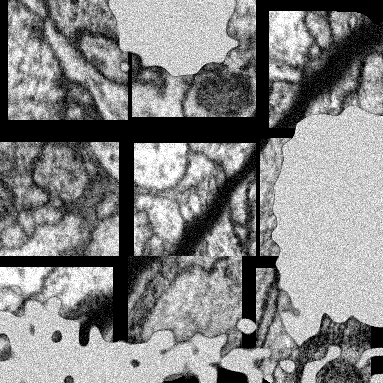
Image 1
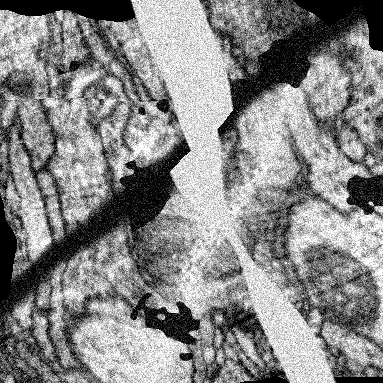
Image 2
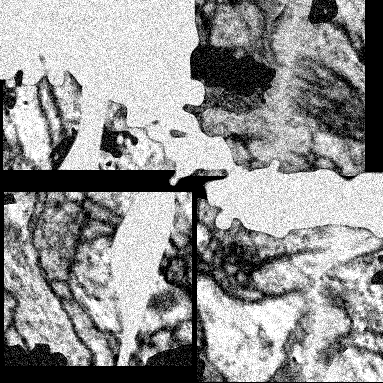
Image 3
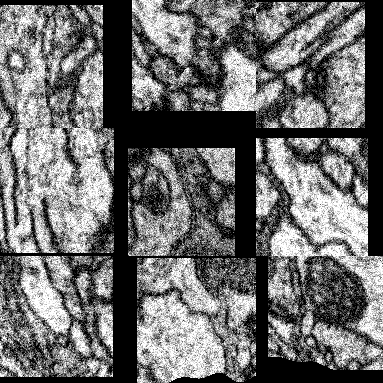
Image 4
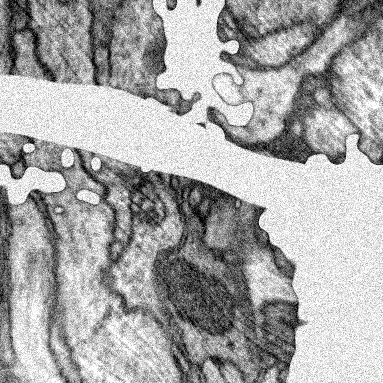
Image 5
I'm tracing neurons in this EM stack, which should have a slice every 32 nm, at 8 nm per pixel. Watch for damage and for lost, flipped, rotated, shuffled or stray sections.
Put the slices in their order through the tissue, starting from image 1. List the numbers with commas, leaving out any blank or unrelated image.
1, 5, 3, 4, 2

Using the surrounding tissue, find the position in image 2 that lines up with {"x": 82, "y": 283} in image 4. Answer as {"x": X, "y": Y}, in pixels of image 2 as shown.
{"x": 56, "y": 283}

